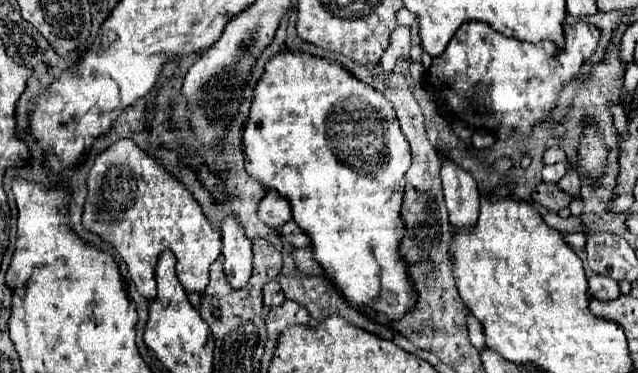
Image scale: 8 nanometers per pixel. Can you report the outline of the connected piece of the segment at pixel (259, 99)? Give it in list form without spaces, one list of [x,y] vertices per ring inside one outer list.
[[[281,51],[277,53],[273,59],[269,59],[265,63],[265,71],[259,79],[259,83],[253,89],[253,101],[251,101],[251,109],[243,127],[243,155],[245,155],[245,169],[251,177],[255,177],[261,185],[277,189],[289,203],[293,209],[293,219],[297,221],[297,225],[311,237],[313,241],[313,249],[315,249],[315,259],[321,263],[321,267],[333,275],[333,283],[337,287],[337,291],[361,313],[373,317],[379,323],[387,323],[387,321],[395,321],[401,315],[405,315],[413,305],[415,305],[415,293],[409,285],[407,279],[407,267],[405,261],[399,257],[397,249],[399,249],[399,239],[405,233],[403,227],[403,219],[401,219],[401,199],[403,199],[403,191],[393,191],[393,185],[403,185],[403,177],[405,171],[411,165],[411,151],[409,151],[409,143],[405,139],[405,135],[399,129],[399,121],[395,115],[395,109],[391,105],[391,101],[387,101],[381,93],[377,93],[373,87],[361,83],[357,77],[353,77],[353,73],[349,73],[339,61],[333,59],[325,59],[325,57],[315,57],[303,51]]]

